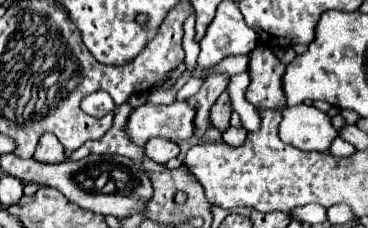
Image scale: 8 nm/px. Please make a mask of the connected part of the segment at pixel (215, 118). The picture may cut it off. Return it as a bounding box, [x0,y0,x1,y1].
[208,92,232,132]

